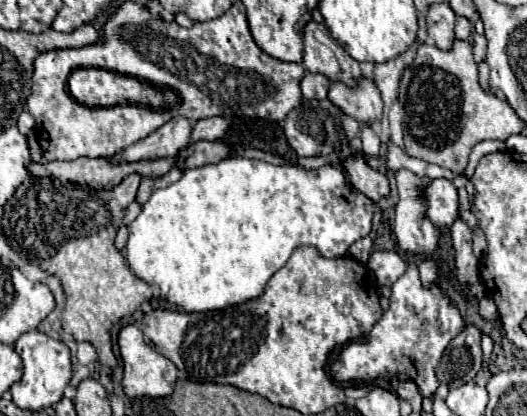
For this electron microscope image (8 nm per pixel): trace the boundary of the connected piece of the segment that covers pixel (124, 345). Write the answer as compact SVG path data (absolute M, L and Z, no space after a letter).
M129 324L119 332L119 350L123 356L123 390L129 398L141 398L141 396L151 396L151 398L165 398L173 394L175 382L177 382L177 368L171 360L155 352L149 344L143 342L143 332Z

